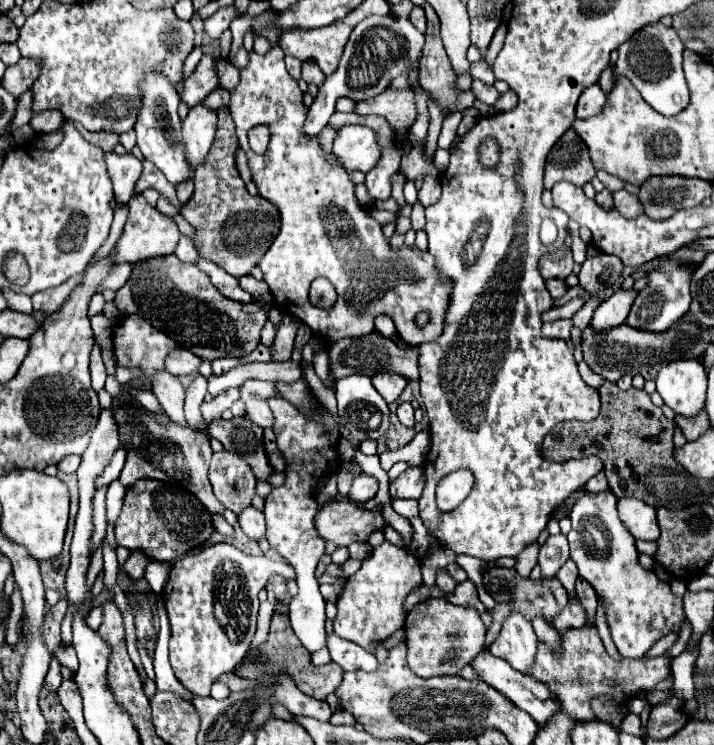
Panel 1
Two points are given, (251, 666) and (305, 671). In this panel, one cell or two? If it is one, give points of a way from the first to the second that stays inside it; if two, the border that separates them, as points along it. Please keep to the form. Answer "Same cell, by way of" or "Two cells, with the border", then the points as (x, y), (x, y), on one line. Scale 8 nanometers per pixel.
Same cell, by way of (278, 665)

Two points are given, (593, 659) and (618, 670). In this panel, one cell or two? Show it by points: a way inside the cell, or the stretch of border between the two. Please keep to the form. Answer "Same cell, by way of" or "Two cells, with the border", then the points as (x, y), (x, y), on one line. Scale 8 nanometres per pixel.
Same cell, by way of (605, 668)

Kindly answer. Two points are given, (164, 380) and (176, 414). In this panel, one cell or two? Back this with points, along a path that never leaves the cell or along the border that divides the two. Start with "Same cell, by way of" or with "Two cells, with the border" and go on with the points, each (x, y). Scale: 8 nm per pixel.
Same cell, by way of (172, 396)

